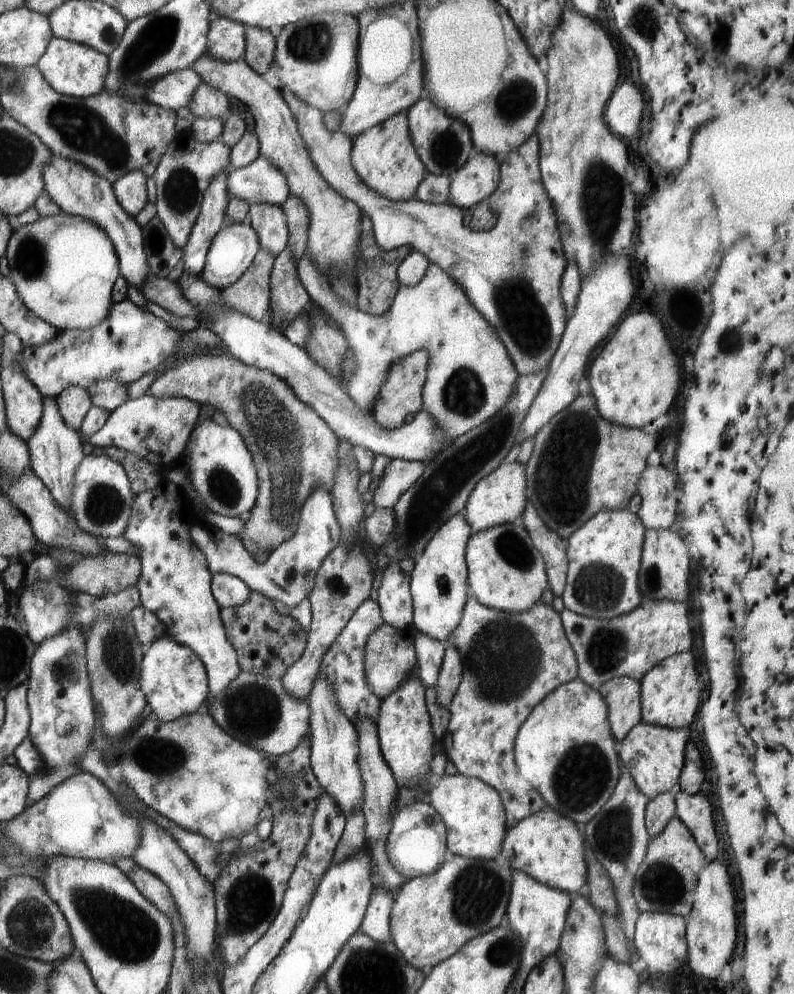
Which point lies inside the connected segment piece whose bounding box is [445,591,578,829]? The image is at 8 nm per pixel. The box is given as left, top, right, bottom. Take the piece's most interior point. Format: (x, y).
(510, 660)

